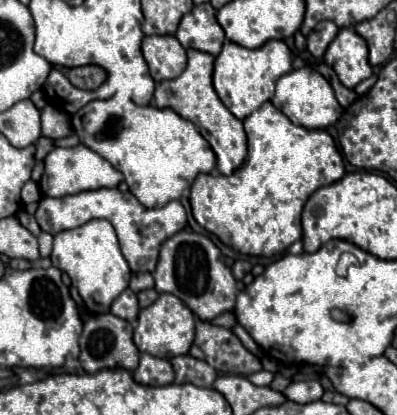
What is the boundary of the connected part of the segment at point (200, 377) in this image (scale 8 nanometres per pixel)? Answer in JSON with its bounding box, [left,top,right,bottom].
[172,355,216,387]

